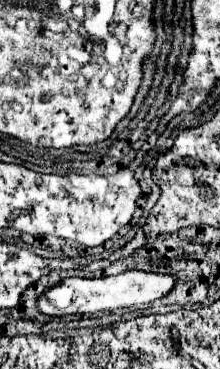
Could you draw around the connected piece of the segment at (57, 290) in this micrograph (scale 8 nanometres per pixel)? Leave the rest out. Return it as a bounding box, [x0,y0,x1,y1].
[37,271,177,317]

